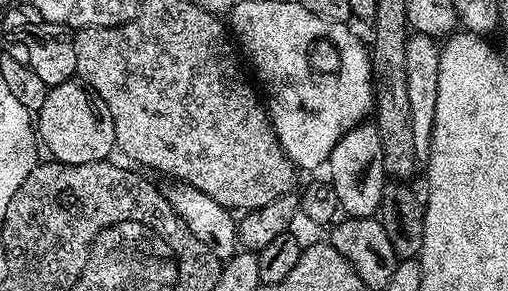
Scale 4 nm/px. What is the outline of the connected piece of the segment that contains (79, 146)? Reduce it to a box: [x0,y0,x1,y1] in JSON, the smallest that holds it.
[35,80,117,164]

